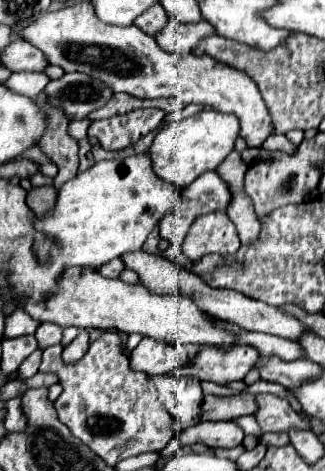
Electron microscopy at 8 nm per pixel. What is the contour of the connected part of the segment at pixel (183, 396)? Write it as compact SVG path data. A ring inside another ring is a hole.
M155 375L149 379L159 393L159 401L179 421L181 429L191 425L191 421L199 421L199 405L203 401L203 393L197 377Z

